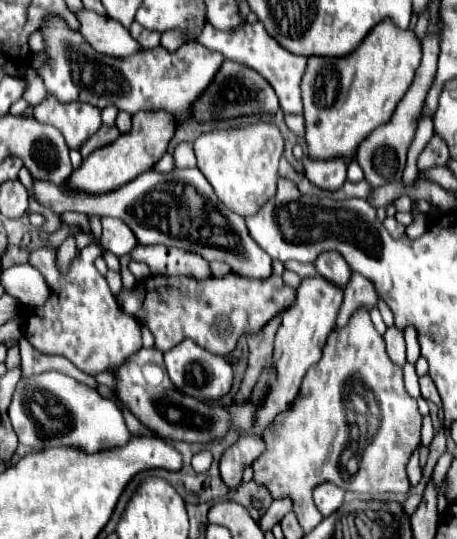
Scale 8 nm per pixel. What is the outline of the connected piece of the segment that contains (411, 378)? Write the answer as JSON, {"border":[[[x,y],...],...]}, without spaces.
{"border":[[[405,364],[403,366],[403,372],[405,372],[405,388],[407,388],[407,392],[413,396],[413,398],[419,398],[421,396],[421,392],[419,392],[419,384],[417,384],[417,372],[415,372],[415,366],[413,364]]]}

